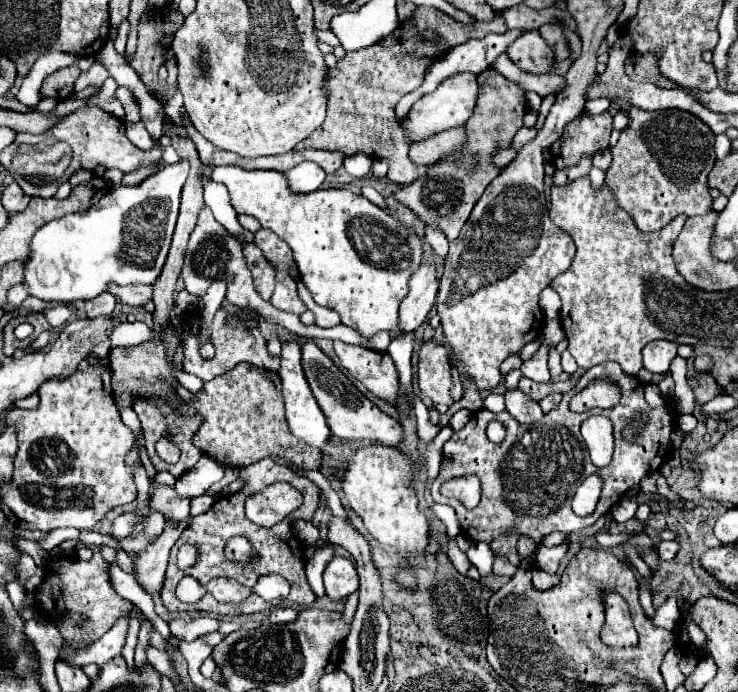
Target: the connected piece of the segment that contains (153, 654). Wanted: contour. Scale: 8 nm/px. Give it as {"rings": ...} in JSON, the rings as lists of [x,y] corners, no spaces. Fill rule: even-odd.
{"rings":[[[150,646],[150,650],[148,650],[148,658],[150,658],[150,662],[154,664],[154,668],[156,668],[158,672],[170,676],[170,670],[172,670],[172,668],[170,668],[170,662],[168,662],[168,656],[166,656],[166,654],[162,654],[160,650],[156,650],[156,648]]]}

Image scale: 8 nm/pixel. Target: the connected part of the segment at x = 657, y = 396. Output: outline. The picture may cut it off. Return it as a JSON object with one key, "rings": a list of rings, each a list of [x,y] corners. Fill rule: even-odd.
{"rings":[[[648,384],[648,386],[646,386],[646,402],[648,402],[652,408],[658,408],[658,406],[664,404],[664,396],[662,396],[662,392],[660,392],[658,386],[654,386],[654,384]]]}

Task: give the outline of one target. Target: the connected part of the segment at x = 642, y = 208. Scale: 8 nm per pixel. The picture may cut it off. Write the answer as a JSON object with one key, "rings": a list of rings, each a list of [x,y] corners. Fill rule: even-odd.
{"rings":[[[632,108],[628,110],[628,114],[628,128],[622,130],[618,144],[610,148],[612,164],[606,172],[605,184],[616,194],[618,204],[632,216],[636,228],[642,232],[656,232],[680,214],[700,216],[712,210],[712,198],[708,194],[706,184],[708,172],[712,170],[712,162],[716,162],[712,130],[696,116],[682,110],[646,112],[640,108]]]}

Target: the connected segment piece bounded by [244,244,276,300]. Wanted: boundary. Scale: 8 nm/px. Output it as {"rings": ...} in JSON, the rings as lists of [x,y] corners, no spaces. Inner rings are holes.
{"rings":[[[246,244],[244,246],[244,258],[246,258],[246,264],[248,264],[252,276],[254,276],[256,292],[264,300],[270,300],[272,290],[274,290],[274,282],[276,282],[274,266],[264,258],[262,250],[256,244]]]}

